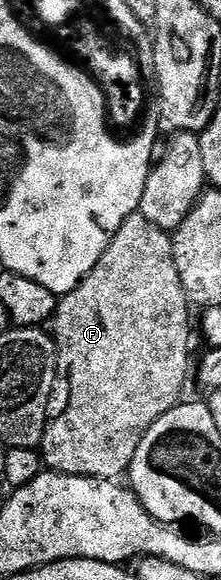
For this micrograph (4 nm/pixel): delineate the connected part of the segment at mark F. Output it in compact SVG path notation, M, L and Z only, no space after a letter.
M136 212L133 216L129 216L129 220L125 220L121 224L121 228L117 228L109 248L105 248L101 260L97 260L97 264L91 269L89 276L85 276L85 280L81 280L81 284L77 284L77 288L73 288L67 294L62 295L59 298L59 306L55 310L53 319L55 353L62 369L63 366L67 369L68 390L67 407L56 418L54 415L48 421L43 433L41 453L44 467L48 471L104 480L122 479L122 474L124 477L130 471L131 461L133 456L137 456L137 448L141 444L145 432L149 432L149 428L153 428L153 424L158 418L165 416L165 412L169 412L175 406L180 405L181 399L184 397L182 394L183 385L187 382L187 369L190 366L192 369L193 366L193 358L191 362L191 314L187 309L189 309L187 293L181 284L181 276L177 276L177 264L173 260L171 234L161 229L157 224L149 224L149 220L145 220L145 216L141 213Z

